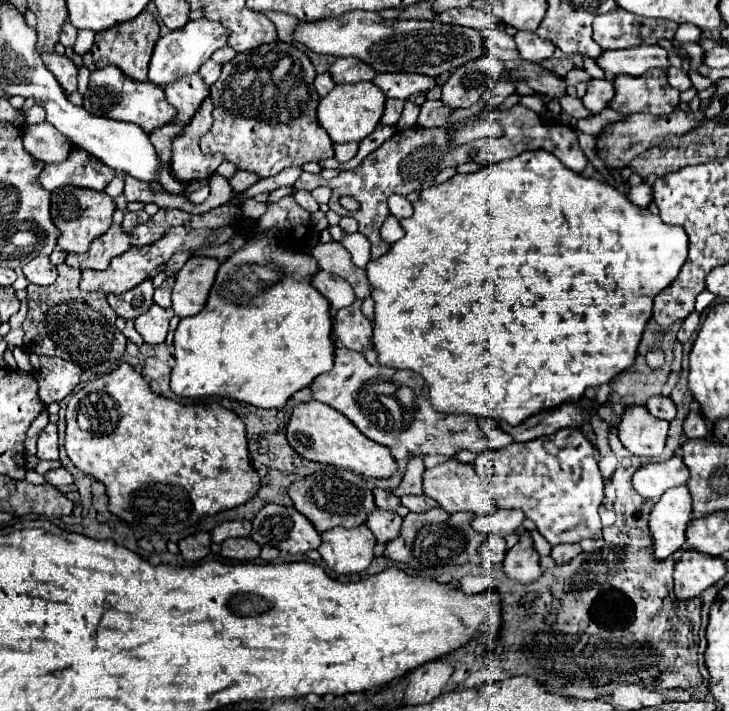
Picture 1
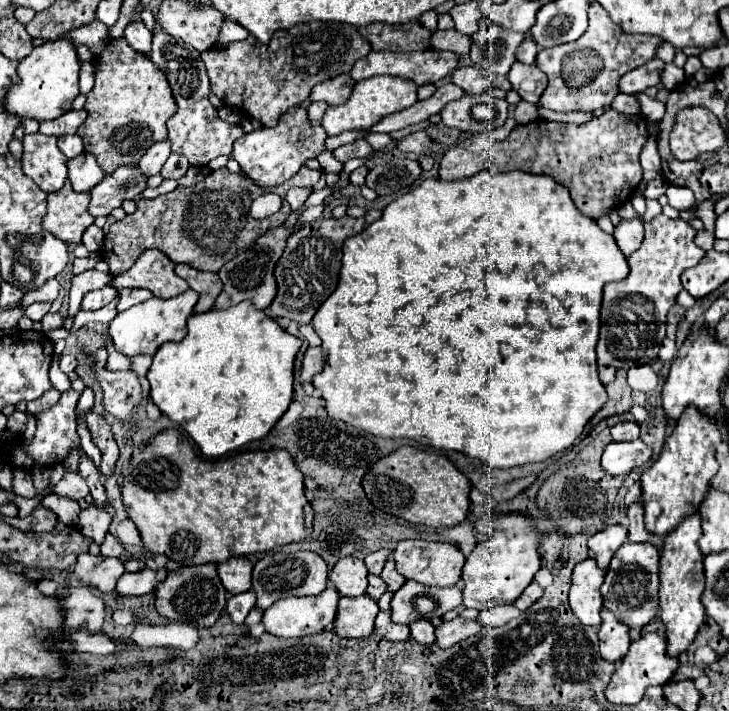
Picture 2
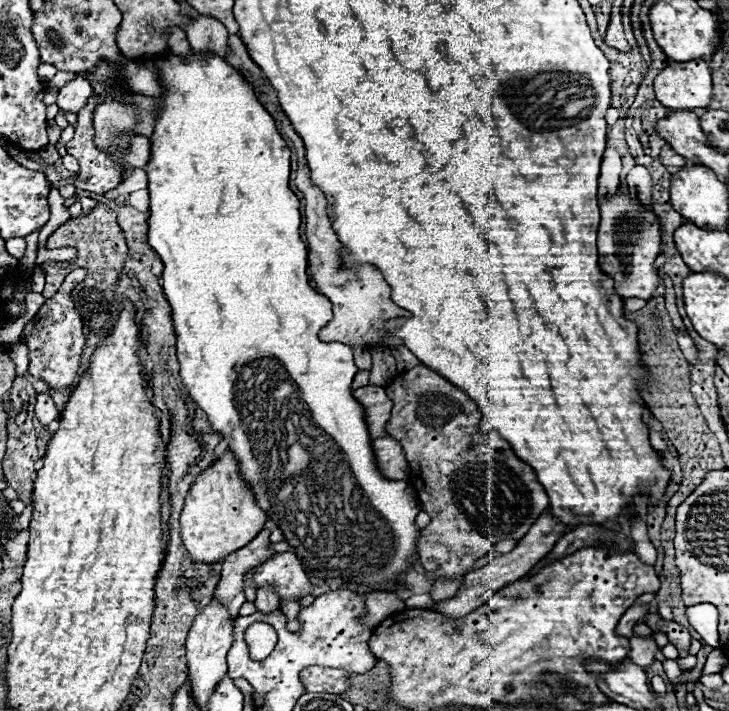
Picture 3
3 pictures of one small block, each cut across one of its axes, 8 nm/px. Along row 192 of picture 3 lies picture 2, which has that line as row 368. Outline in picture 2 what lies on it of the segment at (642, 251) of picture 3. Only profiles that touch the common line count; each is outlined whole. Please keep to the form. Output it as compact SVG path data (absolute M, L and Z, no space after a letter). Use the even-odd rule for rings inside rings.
M658 214L650 222L644 222L644 228L646 238L642 248L628 256L630 276L622 282L610 282L604 288L600 340L596 346L598 366L628 370L632 366L652 364L658 358L658 350L666 338L666 314L676 304L676 296L682 290L680 274L696 266L706 254L696 246L696 230L686 220L672 220Z

